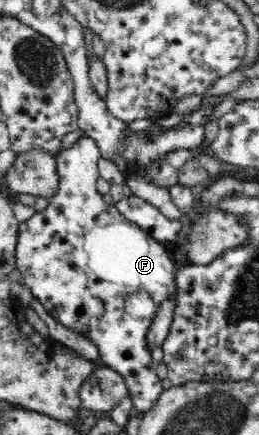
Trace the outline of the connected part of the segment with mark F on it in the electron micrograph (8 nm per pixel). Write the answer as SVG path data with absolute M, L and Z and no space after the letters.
M85 134L79 137L76 143L65 151L62 151L57 156L56 168L60 177L59 187L56 194L50 197L48 206L41 213L35 213L28 221L19 225L18 242L16 245L16 267L22 273L22 282L31 290L32 298L37 298L41 302L41 306L45 308L47 314L51 315L51 318L56 322L63 324L67 329L73 330L75 334L83 335L89 338L97 350L99 350L100 359L104 366L111 368L113 371L121 374L128 387L131 402L133 404L134 412L142 414L148 409L151 409L155 405L157 399L163 391L161 386L161 378L155 373L155 368L152 362L151 352L148 349L147 341L147 328L137 319L132 318L125 311L124 300L129 293L135 293L135 291L146 291L151 294L155 305L159 307L163 301L169 299L169 295L173 295L177 291L176 273L173 267L173 259L171 257L170 247L164 245L161 242L153 239L145 230L141 230L135 223L131 223L127 219L123 218L123 215L119 214L114 204L109 205L103 200L103 196L97 192L96 181L100 178L98 172L98 162L102 157L101 151L98 149L97 143L91 137L87 137Z

